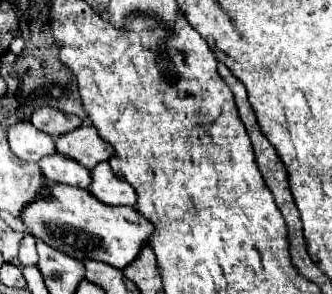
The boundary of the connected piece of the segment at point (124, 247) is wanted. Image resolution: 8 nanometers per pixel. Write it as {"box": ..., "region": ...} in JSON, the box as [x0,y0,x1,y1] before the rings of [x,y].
{"box":[21,183,153,269],"region":[[[49,183],[51,197],[39,197],[27,209],[23,209],[21,221],[33,231],[33,235],[57,251],[67,253],[73,259],[95,259],[109,263],[117,269],[125,269],[141,249],[149,245],[153,223],[147,221],[135,207],[109,207],[95,201],[87,189],[75,189],[71,185]]]}

